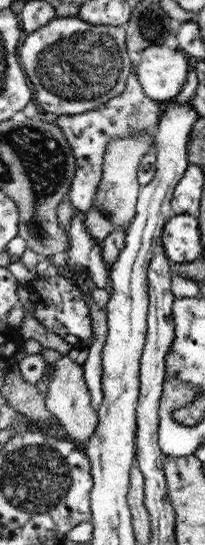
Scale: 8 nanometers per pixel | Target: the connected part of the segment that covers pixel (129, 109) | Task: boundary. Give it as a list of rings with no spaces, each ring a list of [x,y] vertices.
[[[132,74],[132,77],[128,78],[128,84],[123,92],[114,99],[108,100],[106,106],[97,106],[96,110],[88,110],[88,112],[72,116],[63,115],[60,117],[50,117],[52,122],[58,125],[63,131],[75,157],[75,176],[70,185],[70,190],[72,190],[72,192],[70,192],[70,199],[73,209],[86,213],[95,208],[97,189],[102,184],[103,179],[103,159],[106,157],[107,143],[111,142],[114,138],[121,138],[122,135],[137,134],[138,132],[143,132],[143,130],[149,130],[149,132],[153,134],[154,139],[154,132],[158,128],[158,116],[162,116],[162,114],[160,114],[158,101],[152,100],[152,98],[147,95],[147,92],[139,82],[138,76]]]

